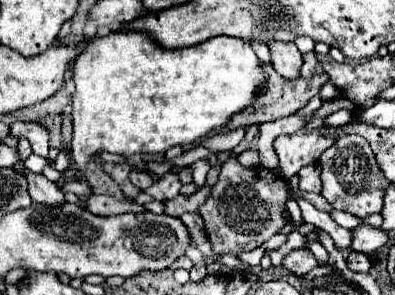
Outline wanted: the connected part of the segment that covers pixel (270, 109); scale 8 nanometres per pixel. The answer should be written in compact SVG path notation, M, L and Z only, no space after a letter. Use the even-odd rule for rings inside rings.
M305 53L303 55L303 67L297 79L289 81L285 77L281 77L271 63L263 63L263 73L267 77L267 87L263 89L263 95L255 99L255 105L251 105L249 109L243 109L239 113L235 113L235 117L231 117L231 121L227 121L227 129L239 129L239 127L249 127L253 123L267 123L267 121L275 121L287 115L297 113L301 107L305 107L305 103L319 93L321 85L327 81L327 73L323 73L323 69L319 69L319 61L315 57L315 53Z

